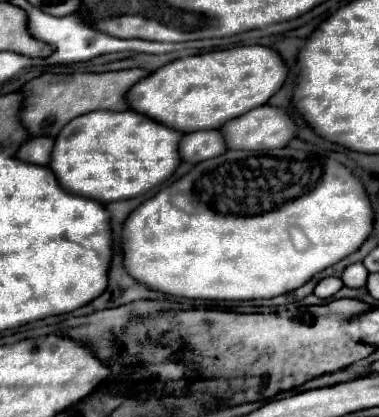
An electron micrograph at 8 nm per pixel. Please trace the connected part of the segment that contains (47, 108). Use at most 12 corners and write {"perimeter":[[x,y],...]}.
{"perimeter":[[148,71],[40,75],[26,83],[22,123],[56,137],[96,109],[128,109]]}

